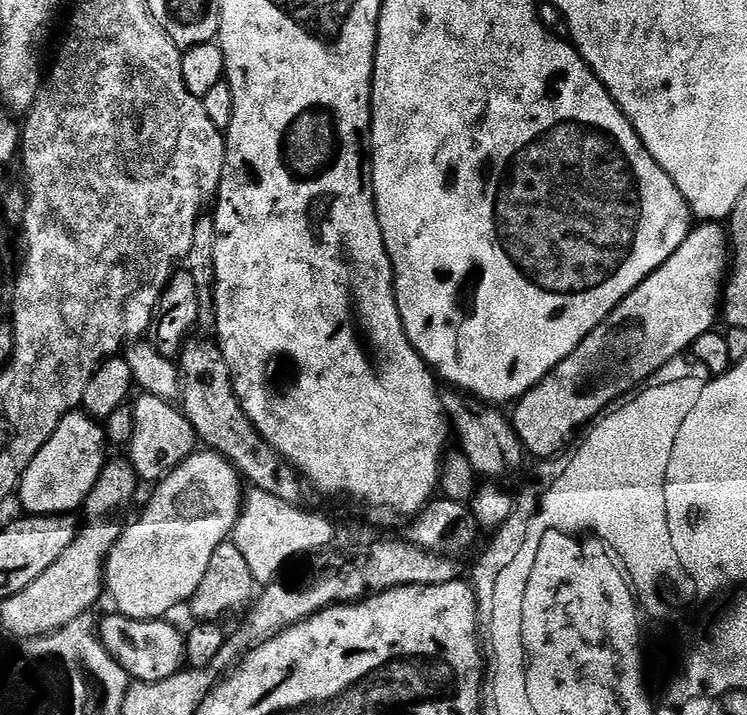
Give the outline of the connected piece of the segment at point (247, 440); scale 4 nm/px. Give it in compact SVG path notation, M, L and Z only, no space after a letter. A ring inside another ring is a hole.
M192 338L185 343L178 357L182 411L196 431L205 449L224 456L251 487L264 490L292 505L299 505L306 481L295 466L260 436L259 430L246 418L240 399L232 385L232 375L220 352L219 343Z

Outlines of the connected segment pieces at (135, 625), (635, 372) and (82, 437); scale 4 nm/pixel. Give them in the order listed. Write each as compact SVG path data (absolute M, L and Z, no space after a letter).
M111 615L98 624L98 635L106 650L127 670L133 681L142 684L162 682L185 667L185 633L167 624L167 619L135 620L129 616Z
M704 222L699 226L693 227L689 231L688 236L682 242L682 246L678 246L676 253L667 260L654 274L650 274L643 282L640 283L633 292L625 298L616 309L610 313L596 329L584 339L581 344L571 352L569 356L563 360L556 369L553 370L550 375L544 379L541 384L535 384L525 396L521 396L519 400L515 401L514 409L516 413L511 413L510 419L512 421L512 429L516 431L516 436L522 443L524 443L525 449L529 453L532 452L538 456L536 458L551 458L559 456L570 444L573 443L574 437L583 429L585 426L591 424L593 420L609 404L615 403L617 399L627 395L633 389L640 387L641 384L647 382L651 376L655 376L658 370L662 370L662 366L666 366L677 358L683 357L685 353L691 349L692 344L698 337L705 335L706 333L713 331L714 325L712 324L715 320L718 320L718 313L722 308L722 293L724 291L724 285L726 283L726 273L730 268L730 240L726 235L726 228L723 223L720 222Z
M83 410L67 412L58 422L58 430L50 434L46 446L38 450L34 462L20 475L18 495L25 513L34 516L72 514L88 499L94 482L102 474L106 457L106 437L103 427Z

